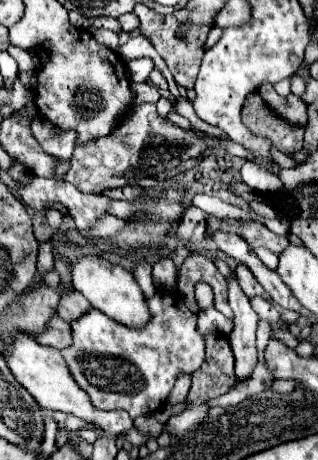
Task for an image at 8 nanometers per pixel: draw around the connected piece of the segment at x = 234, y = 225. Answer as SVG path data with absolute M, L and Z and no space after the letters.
M208 216L208 230L214 230L214 228L222 228L222 230L230 230L234 234L240 234L252 248L258 248L258 246L264 246L276 254L280 254L286 246L288 246L288 240L286 236L278 236L274 232L270 232L264 224L260 222L234 222L234 220L216 220L212 216Z

